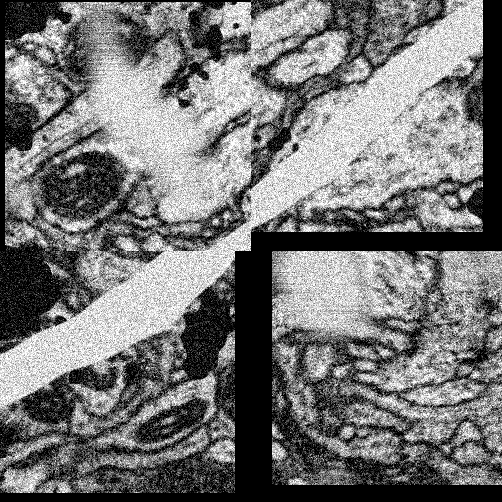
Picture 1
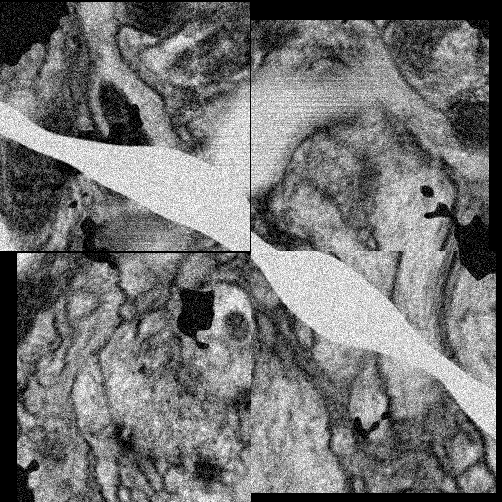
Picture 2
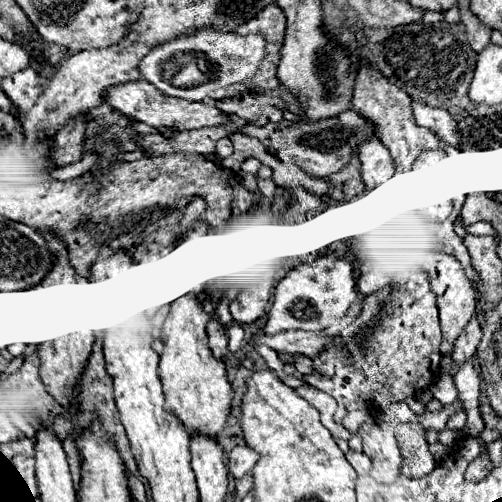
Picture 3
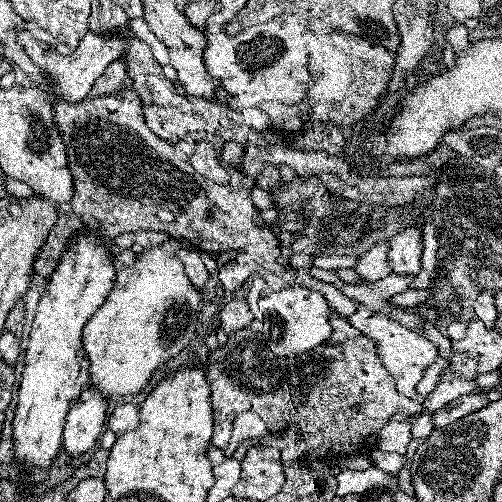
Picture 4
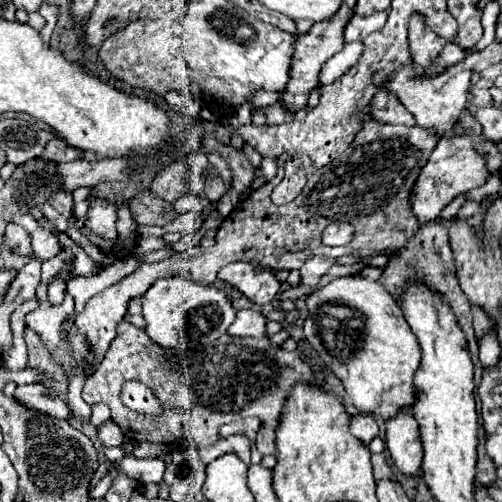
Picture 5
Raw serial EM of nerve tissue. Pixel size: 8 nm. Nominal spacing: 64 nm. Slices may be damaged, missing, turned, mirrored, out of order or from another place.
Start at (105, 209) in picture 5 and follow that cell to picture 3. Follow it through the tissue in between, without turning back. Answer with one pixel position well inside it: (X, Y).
(376, 170)

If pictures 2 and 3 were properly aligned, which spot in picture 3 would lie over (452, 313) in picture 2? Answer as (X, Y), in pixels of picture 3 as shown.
(116, 434)

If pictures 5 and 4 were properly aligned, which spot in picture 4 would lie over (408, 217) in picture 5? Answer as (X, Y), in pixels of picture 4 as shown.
(86, 206)

